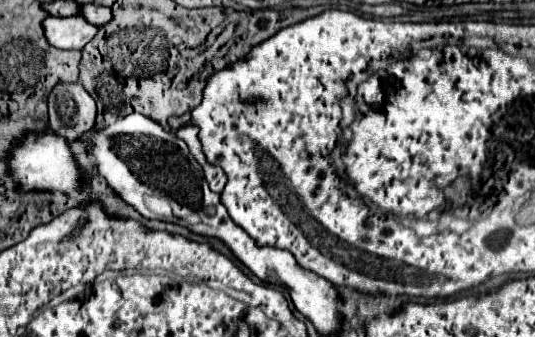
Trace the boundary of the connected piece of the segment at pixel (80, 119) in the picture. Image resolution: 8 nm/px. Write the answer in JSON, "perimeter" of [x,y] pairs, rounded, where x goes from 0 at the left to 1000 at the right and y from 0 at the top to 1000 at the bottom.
{"perimeter":[[[107,246],[92,288],[92,377],[125,418],[140,418],[178,371],[181,318],[151,246]]]}

